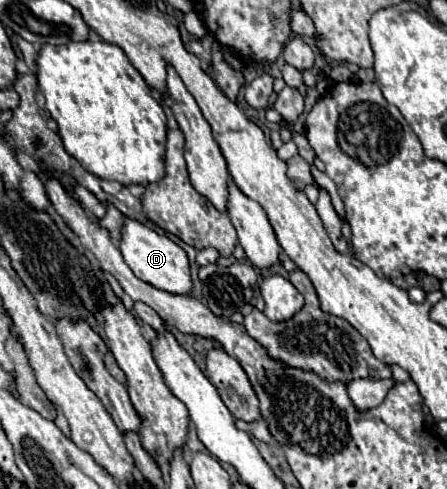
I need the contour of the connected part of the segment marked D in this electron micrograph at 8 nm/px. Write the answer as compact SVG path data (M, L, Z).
M125 219L119 249L123 253L125 263L131 267L131 271L139 279L145 279L145 283L153 283L153 287L161 287L161 291L169 291L173 295L191 295L193 283L191 283L187 253L179 245L175 245L169 237L147 229L139 221Z

